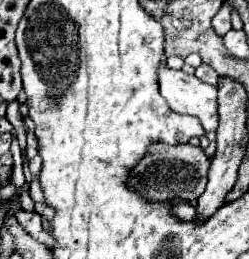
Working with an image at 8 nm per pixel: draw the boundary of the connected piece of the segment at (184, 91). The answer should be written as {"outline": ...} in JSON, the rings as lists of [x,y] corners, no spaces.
{"outline":[[[166,65],[158,67],[158,87],[160,95],[166,99],[168,107],[174,113],[198,117],[206,131],[216,131],[218,127],[216,87],[202,83],[196,75],[186,75],[184,71],[174,71]]]}

